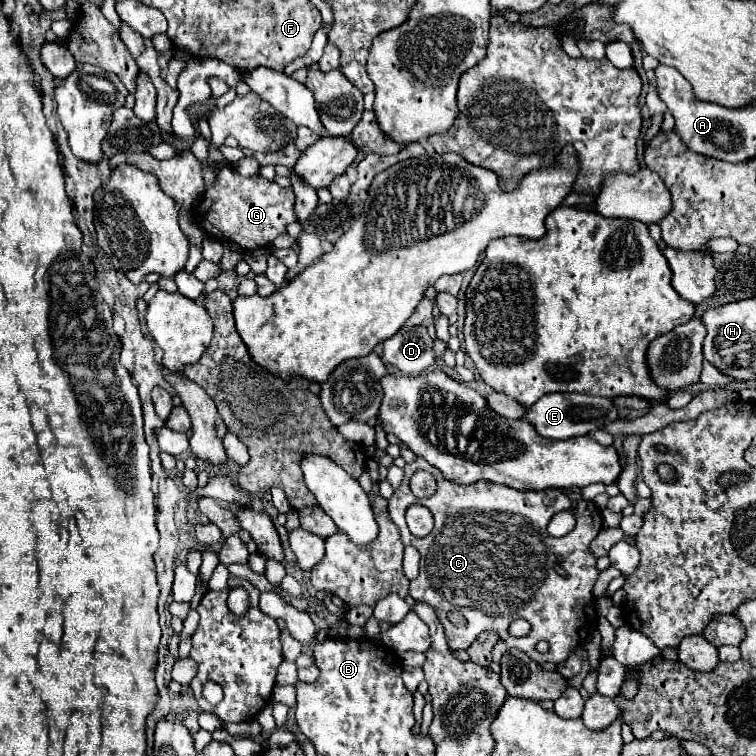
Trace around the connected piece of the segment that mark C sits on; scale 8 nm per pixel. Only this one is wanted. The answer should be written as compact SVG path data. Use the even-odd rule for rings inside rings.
M418 457L414 463L408 463L404 467L404 481L398 489L394 489L394 495L388 499L390 519L398 525L400 535L402 535L402 543L416 547L420 553L420 573L416 579L410 581L410 597L434 607L440 623L444 625L450 649L454 649L454 651L456 649L468 649L480 633L492 631L498 635L498 643L492 649L494 661L500 661L506 651L516 647L516 649L528 653L536 663L552 661L558 665L572 653L574 647L578 647L586 641L588 633L596 627L592 587L594 587L596 577L598 577L596 559L594 559L594 555L590 555L588 545L598 535L598 531L602 529L602 513L594 501L580 499L574 503L576 527L560 539L548 535L546 525L552 519L552 515L568 509L570 505L572 505L572 499L558 489L520 491L512 489L512 487L496 485L496 483L484 483L484 481L472 483L472 485L450 483L448 479L444 479L444 475L436 467L426 463L422 457ZM420 469L430 471L438 483L436 493L428 499L414 497L410 487L408 487L408 481L414 475L414 471L420 471ZM412 503L428 507L430 513L434 515L434 529L428 537L418 539L408 531L408 525L404 521L404 513L406 513L408 505L412 505ZM558 559L562 559L562 563L560 563L562 573L554 571L554 563ZM452 611L458 611L466 619L466 623L454 625L448 617L448 613L452 613ZM518 617L526 619L532 625L532 631L526 637L512 637L508 633L510 621L518 619ZM538 641L548 641L550 651L540 653L536 649Z

